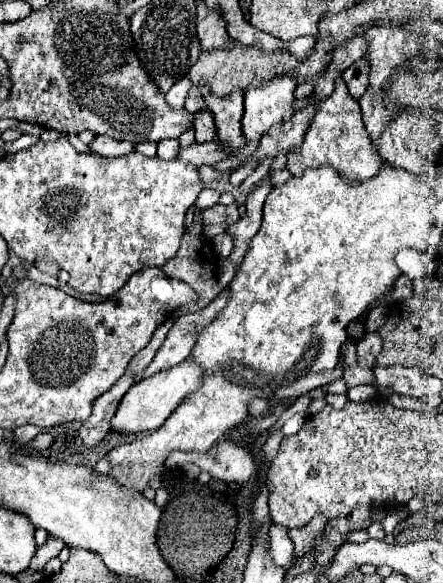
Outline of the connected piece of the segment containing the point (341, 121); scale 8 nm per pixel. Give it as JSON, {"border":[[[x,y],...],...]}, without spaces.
{"border":[[[336,78],[334,92],[322,102],[318,102],[316,114],[310,120],[310,128],[306,130],[304,142],[288,154],[286,168],[294,176],[302,176],[306,168],[332,166],[342,178],[350,182],[364,182],[380,172],[380,164],[380,156],[376,154],[366,126],[362,122],[362,110],[358,106],[358,100],[354,100],[348,94],[344,80]]]}

